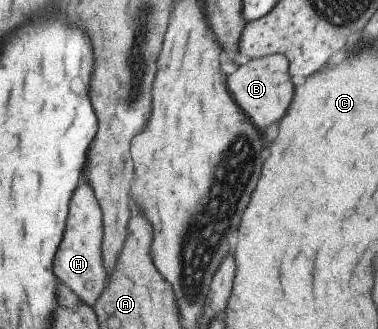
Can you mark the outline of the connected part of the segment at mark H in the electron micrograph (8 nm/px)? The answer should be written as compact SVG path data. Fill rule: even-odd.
M85 183L77 187L77 191L73 193L69 201L69 213L67 213L63 239L55 251L51 269L57 281L67 285L77 295L77 299L87 305L93 303L103 289L105 269L101 263L101 213L93 197L93 191Z

